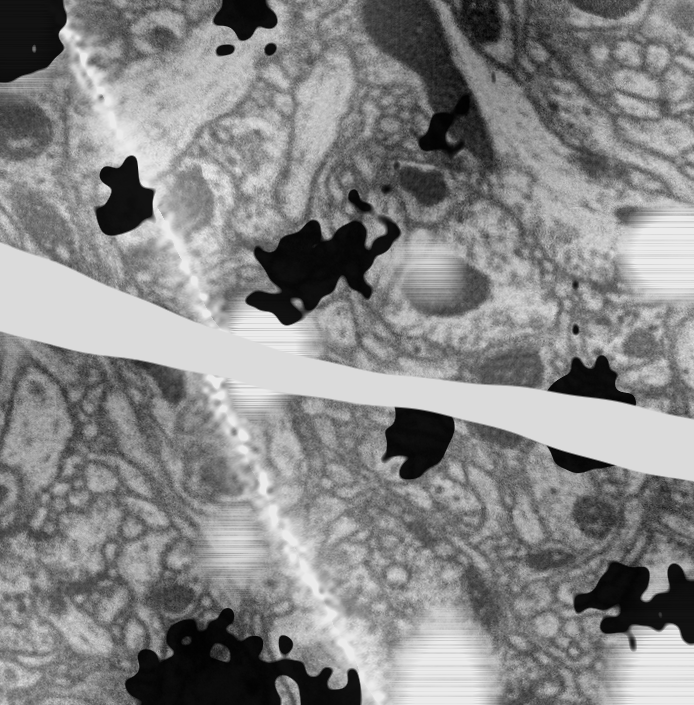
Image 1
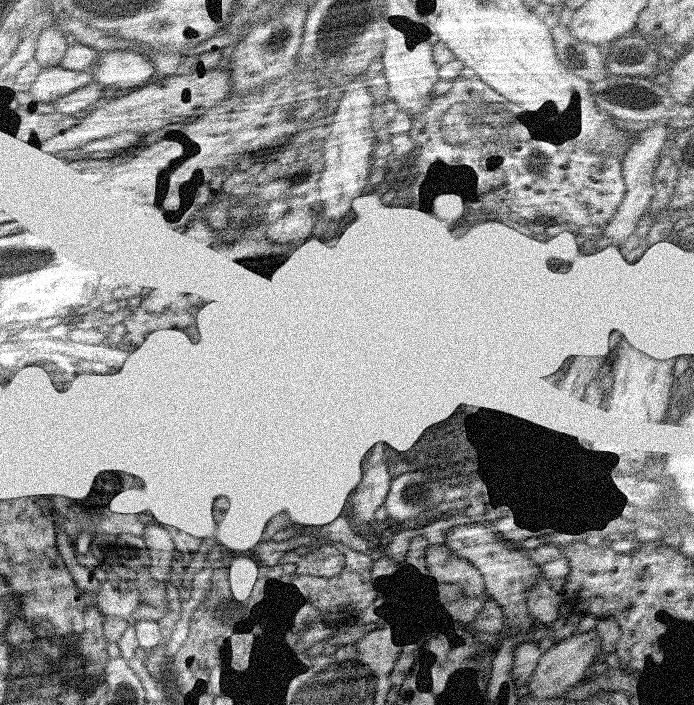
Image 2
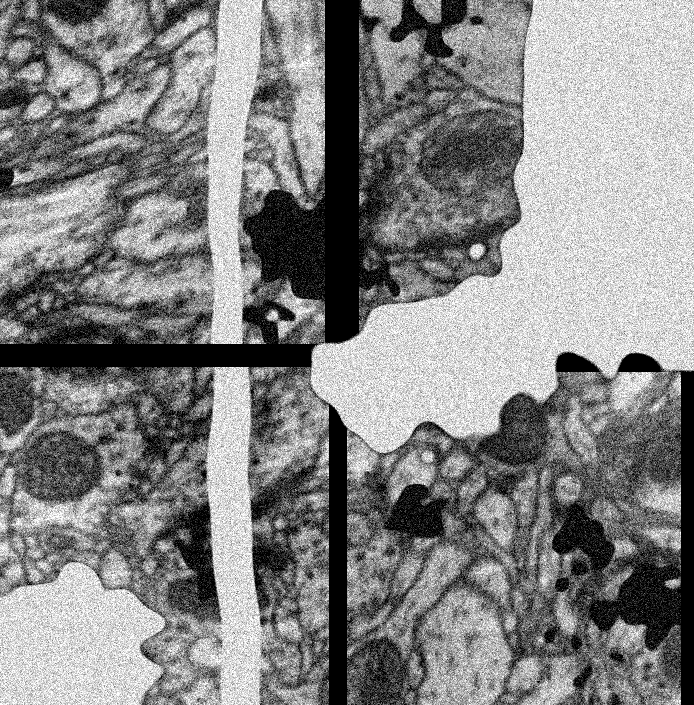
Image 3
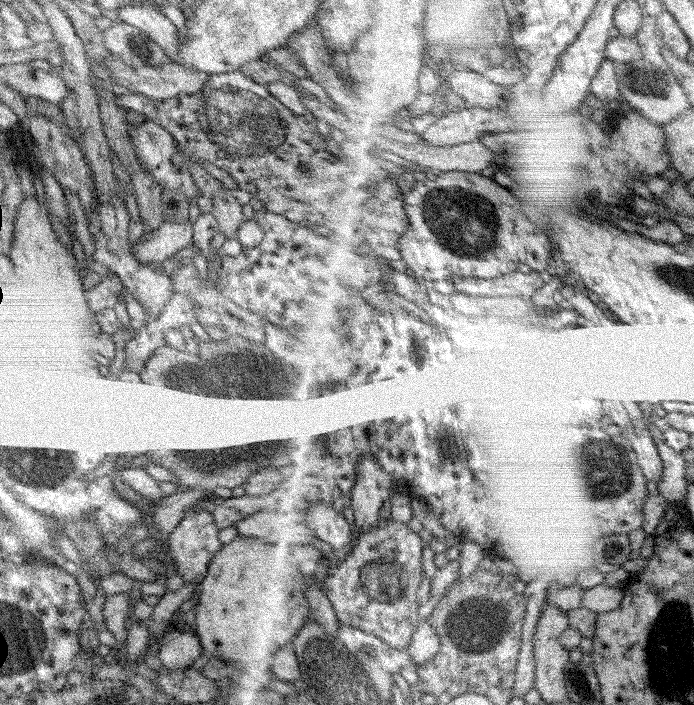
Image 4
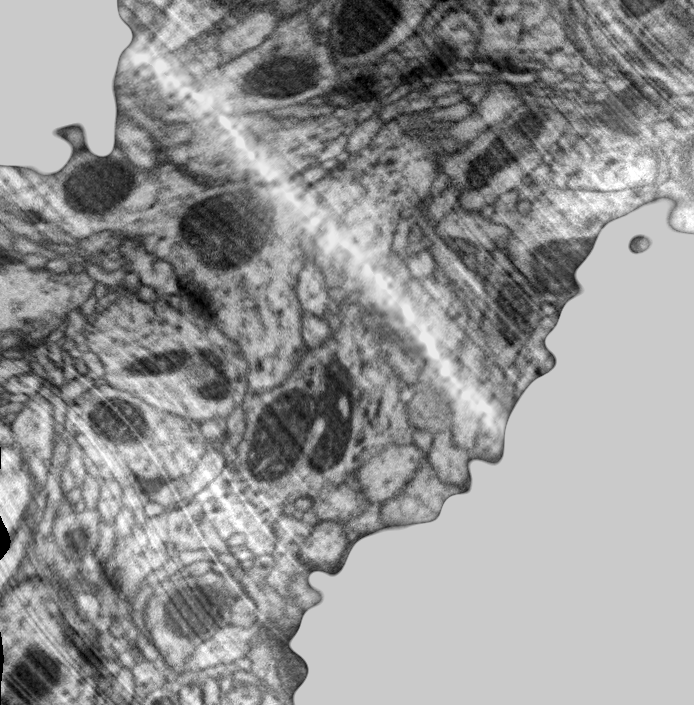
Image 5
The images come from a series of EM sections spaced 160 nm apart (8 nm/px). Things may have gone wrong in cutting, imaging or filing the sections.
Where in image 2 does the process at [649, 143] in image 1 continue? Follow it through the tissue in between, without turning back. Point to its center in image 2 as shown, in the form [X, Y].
[26, 126]

